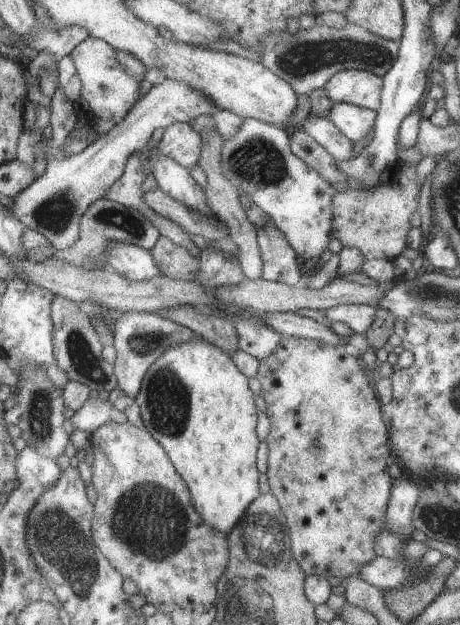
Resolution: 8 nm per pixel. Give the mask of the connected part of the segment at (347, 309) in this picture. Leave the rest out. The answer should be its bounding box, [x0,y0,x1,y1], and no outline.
[325,304,377,335]

